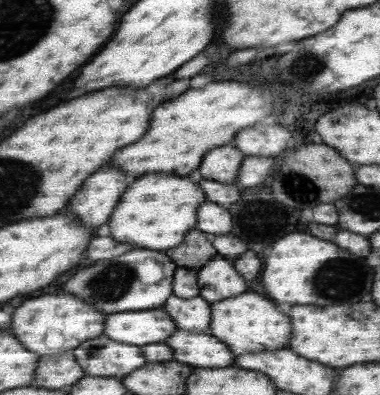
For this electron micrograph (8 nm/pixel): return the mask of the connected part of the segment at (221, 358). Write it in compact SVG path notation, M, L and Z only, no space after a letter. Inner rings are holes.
M178 331L166 339L174 353L174 361L192 365L192 367L226 367L232 365L232 351L212 335Z

